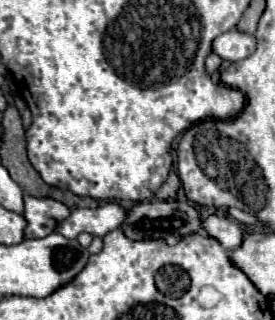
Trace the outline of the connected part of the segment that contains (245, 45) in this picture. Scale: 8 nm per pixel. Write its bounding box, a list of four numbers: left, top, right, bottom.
[212,30,254,62]

